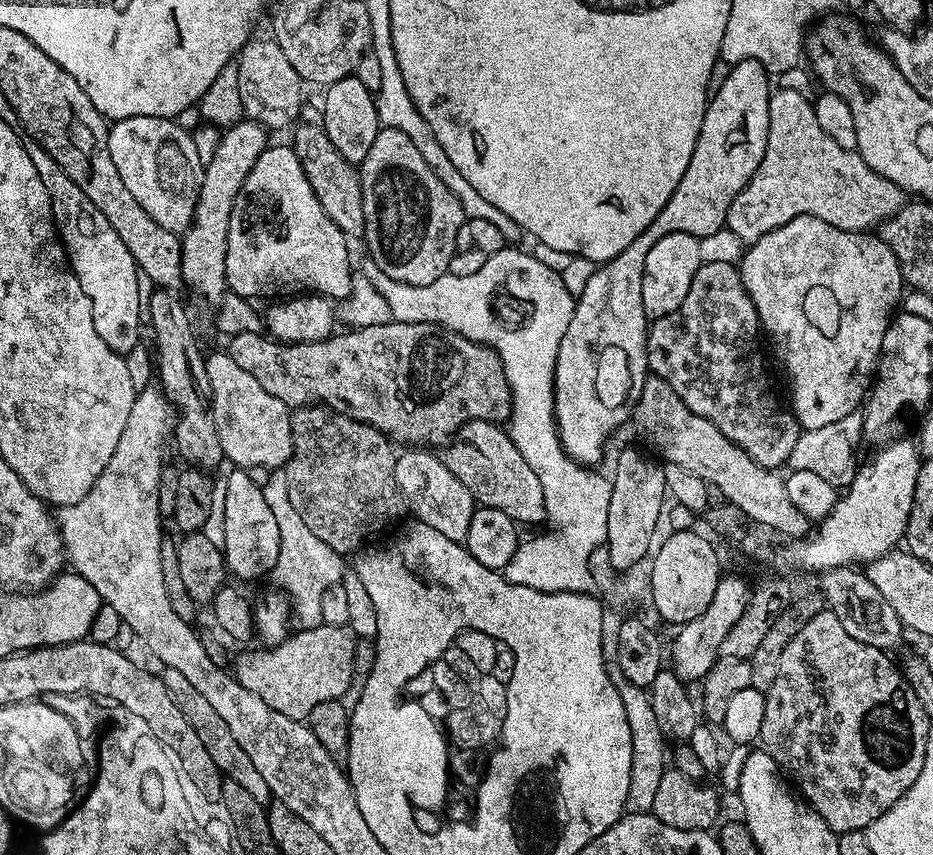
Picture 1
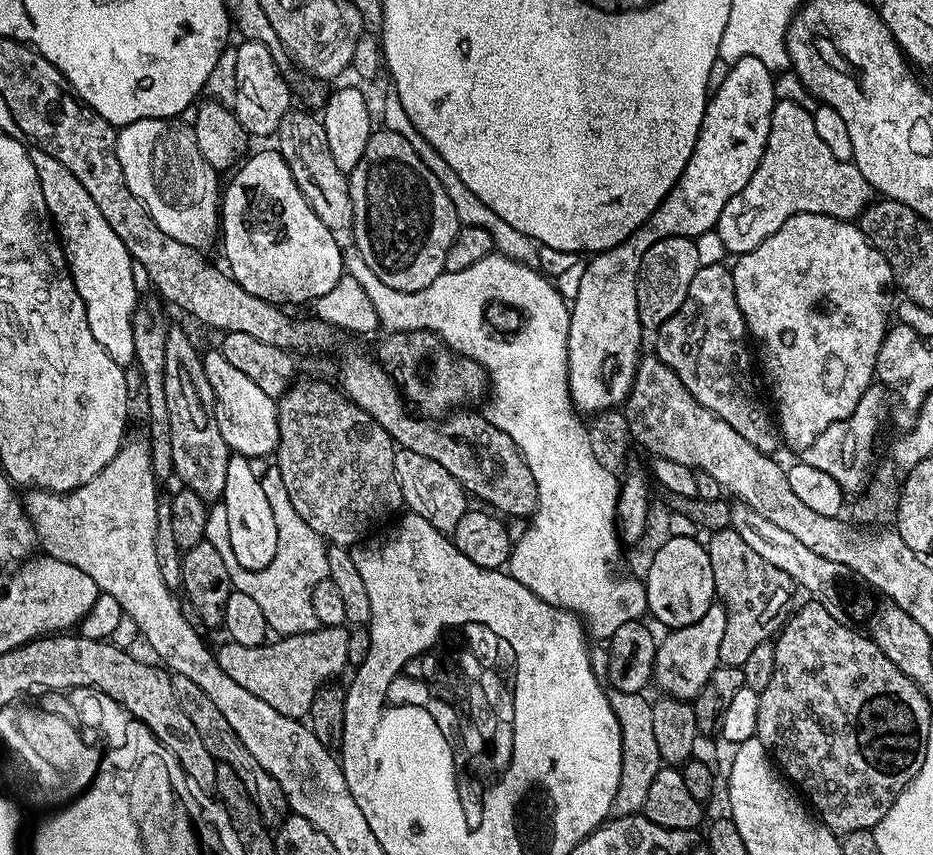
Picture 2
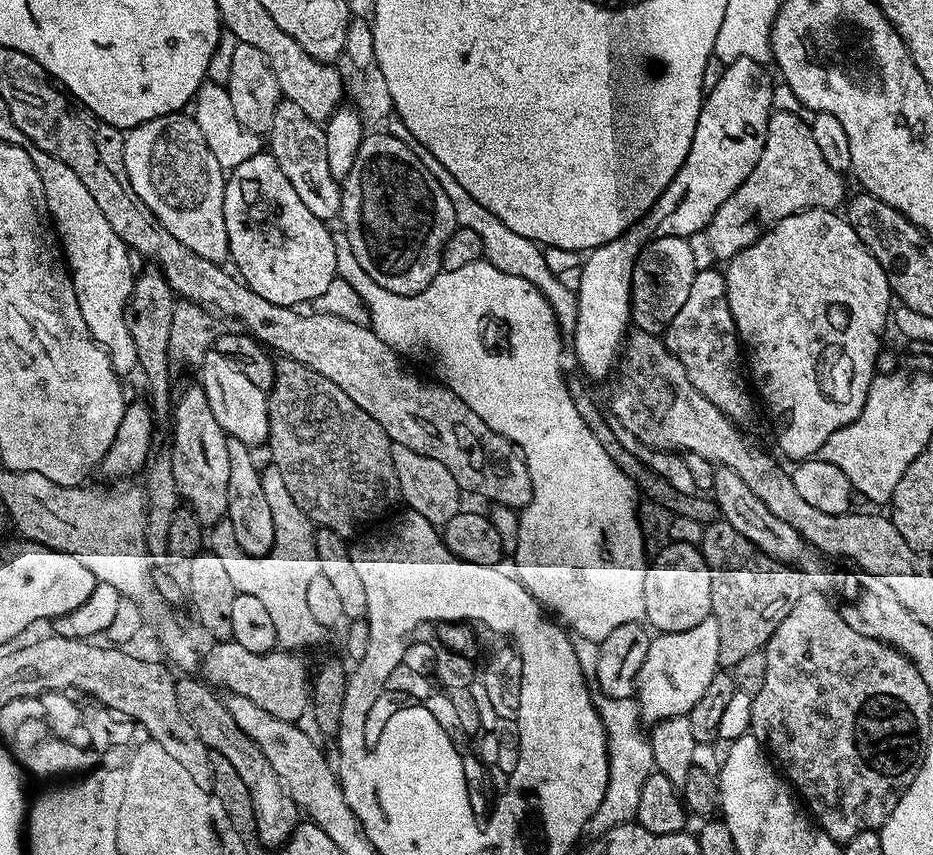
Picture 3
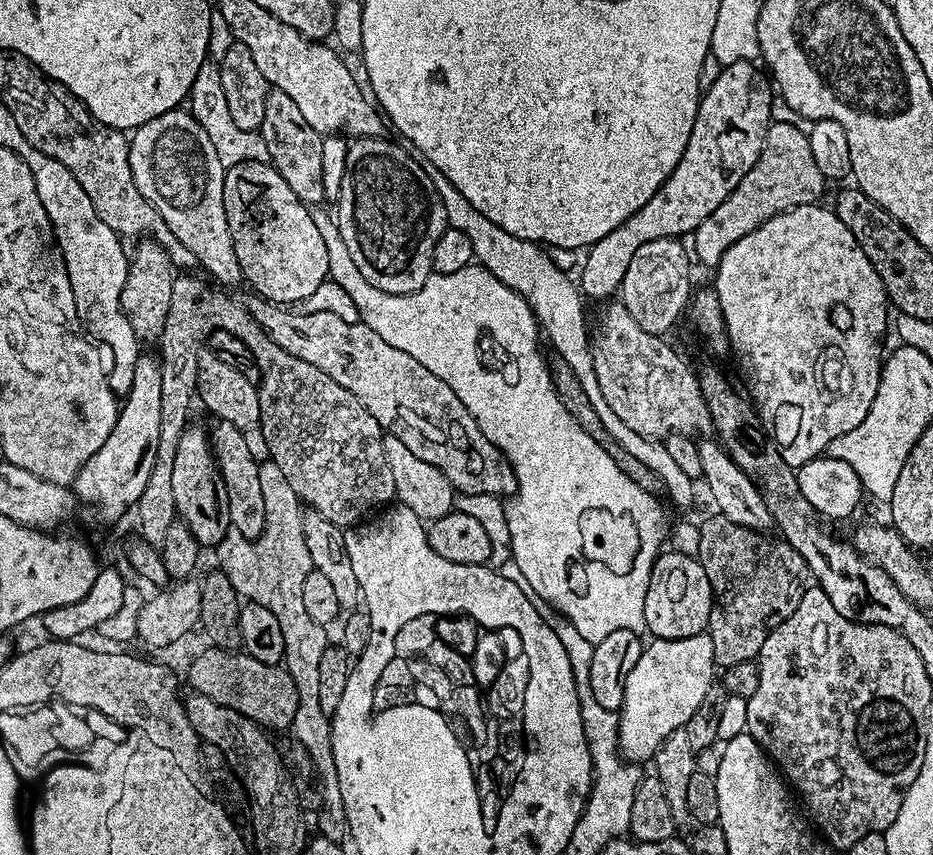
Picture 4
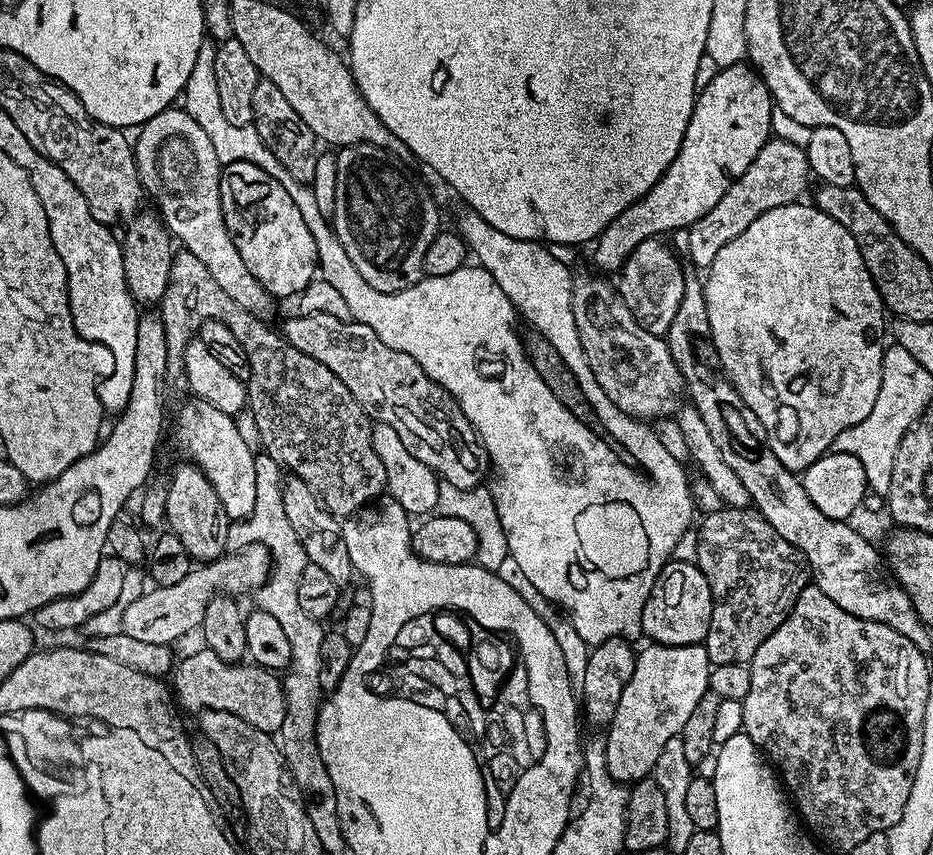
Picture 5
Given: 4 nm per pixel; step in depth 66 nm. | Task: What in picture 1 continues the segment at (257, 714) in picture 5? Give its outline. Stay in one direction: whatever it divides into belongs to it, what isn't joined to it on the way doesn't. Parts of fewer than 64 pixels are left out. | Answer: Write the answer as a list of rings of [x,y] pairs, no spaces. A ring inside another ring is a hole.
[[[319,624],[313,628],[300,628],[280,644],[256,646],[253,652],[244,652],[237,660],[235,657],[234,675],[239,684],[250,690],[250,694],[258,694],[258,698],[262,698],[266,706],[278,710],[278,714],[304,720],[317,704],[340,700],[351,690],[355,677],[354,650],[357,639],[351,628],[342,625]]]

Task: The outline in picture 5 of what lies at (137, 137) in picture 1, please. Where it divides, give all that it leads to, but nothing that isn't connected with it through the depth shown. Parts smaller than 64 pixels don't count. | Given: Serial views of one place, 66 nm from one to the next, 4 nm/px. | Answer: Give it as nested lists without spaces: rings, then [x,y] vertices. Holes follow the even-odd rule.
[[[180,106],[167,108],[150,118],[139,132],[140,137],[134,140],[134,155],[140,187],[156,199],[160,207],[158,215],[168,231],[179,243],[180,240],[184,243],[181,244],[183,251],[194,254],[194,258],[206,265],[214,282],[218,282],[238,306],[255,316],[268,318],[274,298],[264,289],[262,282],[250,274],[246,262],[242,262],[242,254],[238,254],[224,221],[220,201],[222,165],[218,162],[218,154],[214,154],[210,137]]]

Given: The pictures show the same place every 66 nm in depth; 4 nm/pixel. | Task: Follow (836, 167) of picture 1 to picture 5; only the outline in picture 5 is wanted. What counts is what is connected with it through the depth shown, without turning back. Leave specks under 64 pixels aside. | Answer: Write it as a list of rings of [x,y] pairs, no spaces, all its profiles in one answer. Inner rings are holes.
[[[779,138],[767,140],[762,150],[758,150],[758,158],[750,162],[746,174],[734,181],[726,194],[722,194],[722,202],[718,202],[710,214],[702,214],[702,218],[698,218],[698,222],[687,229],[691,262],[697,264],[697,269],[707,270],[714,262],[718,250],[722,250],[730,238],[738,238],[738,234],[742,234],[746,226],[754,222],[754,218],[766,214],[766,210],[774,210],[774,206],[797,203],[803,197],[800,195],[808,188],[808,180],[810,181],[810,169],[805,149]]]

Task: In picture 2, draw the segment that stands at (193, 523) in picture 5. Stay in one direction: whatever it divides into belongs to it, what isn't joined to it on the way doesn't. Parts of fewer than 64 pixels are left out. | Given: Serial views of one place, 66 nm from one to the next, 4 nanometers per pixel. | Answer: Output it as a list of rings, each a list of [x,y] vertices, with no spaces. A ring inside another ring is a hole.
[[[176,326],[166,334],[166,370],[164,397],[170,414],[170,446],[174,450],[174,476],[183,487],[194,490],[205,502],[223,497],[228,473],[230,449],[218,430],[214,390],[206,378],[204,356],[192,345],[192,340]]]

